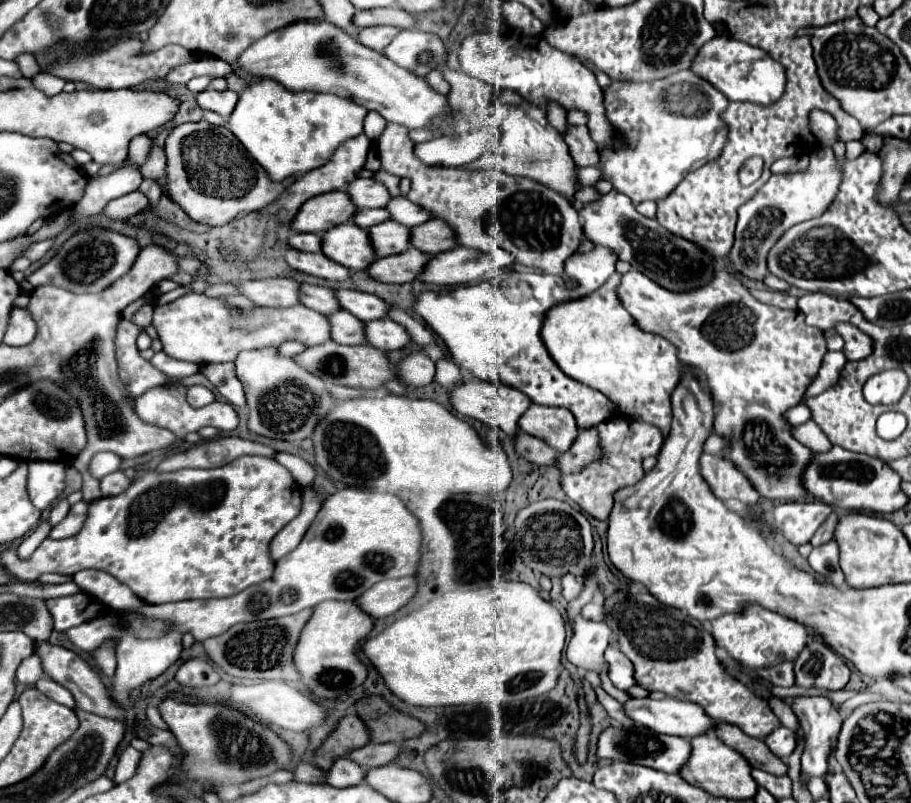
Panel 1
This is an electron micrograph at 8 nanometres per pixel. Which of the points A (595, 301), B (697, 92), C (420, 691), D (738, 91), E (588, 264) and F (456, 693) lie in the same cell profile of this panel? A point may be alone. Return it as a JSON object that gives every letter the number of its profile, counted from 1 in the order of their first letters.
{"A":1,"B":2,"C":3,"D":4,"E":5,"F":3}

